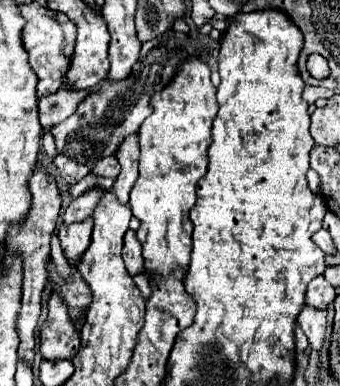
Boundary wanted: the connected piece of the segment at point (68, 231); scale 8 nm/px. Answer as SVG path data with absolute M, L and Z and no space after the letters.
M85 218L81 222L73 222L73 224L61 224L59 228L59 238L61 238L61 248L63 254L69 260L77 260L83 252L85 246L89 246L89 234L93 228L93 218Z

